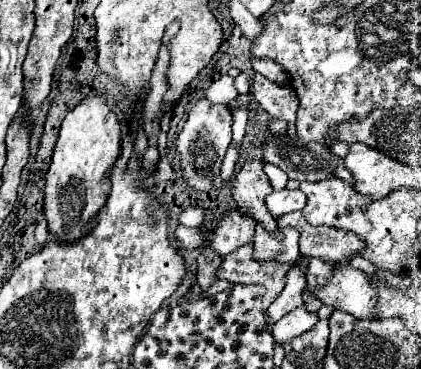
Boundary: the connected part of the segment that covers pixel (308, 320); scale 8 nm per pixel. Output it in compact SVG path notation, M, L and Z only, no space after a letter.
M300 306L298 310L286 314L282 320L278 320L272 326L272 336L278 344L290 344L296 334L302 334L306 330L310 330L314 324L318 322L318 314L310 314L304 310L304 306Z

